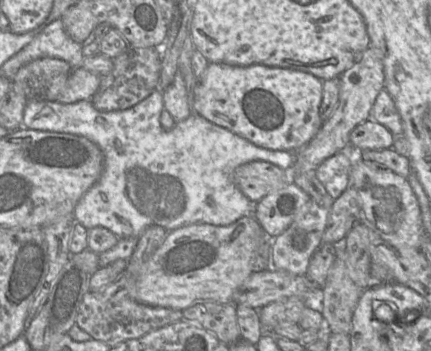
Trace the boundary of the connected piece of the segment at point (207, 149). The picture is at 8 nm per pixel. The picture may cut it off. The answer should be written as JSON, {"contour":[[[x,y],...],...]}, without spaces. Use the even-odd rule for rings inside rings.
{"contour":[[[161,89],[154,90],[147,98],[134,105],[131,108],[125,110],[115,110],[102,112],[97,110],[91,100],[81,100],[75,103],[61,103],[58,101],[44,101],[44,100],[33,100],[29,99],[26,103],[22,127],[34,130],[51,131],[59,133],[69,133],[74,135],[79,135],[88,138],[95,144],[99,146],[104,156],[104,164],[102,173],[97,180],[97,182],[80,198],[76,204],[73,214],[76,222],[82,224],[86,229],[92,229],[97,226],[102,226],[113,232],[118,238],[129,238],[129,237],[139,237],[144,230],[153,225],[162,226],[167,231],[171,231],[178,227],[192,224],[192,223],[207,223],[215,226],[228,226],[241,217],[251,214],[251,208],[254,203],[251,202],[234,184],[233,182],[233,172],[234,170],[244,164],[251,161],[262,160],[270,162],[281,169],[291,170],[294,163],[294,152],[296,151],[286,151],[286,150],[271,150],[256,146],[245,138],[231,132],[230,130],[218,126],[199,114],[191,113],[188,118],[178,122],[170,130],[165,130],[161,126],[160,116],[164,109],[164,101]]]}

